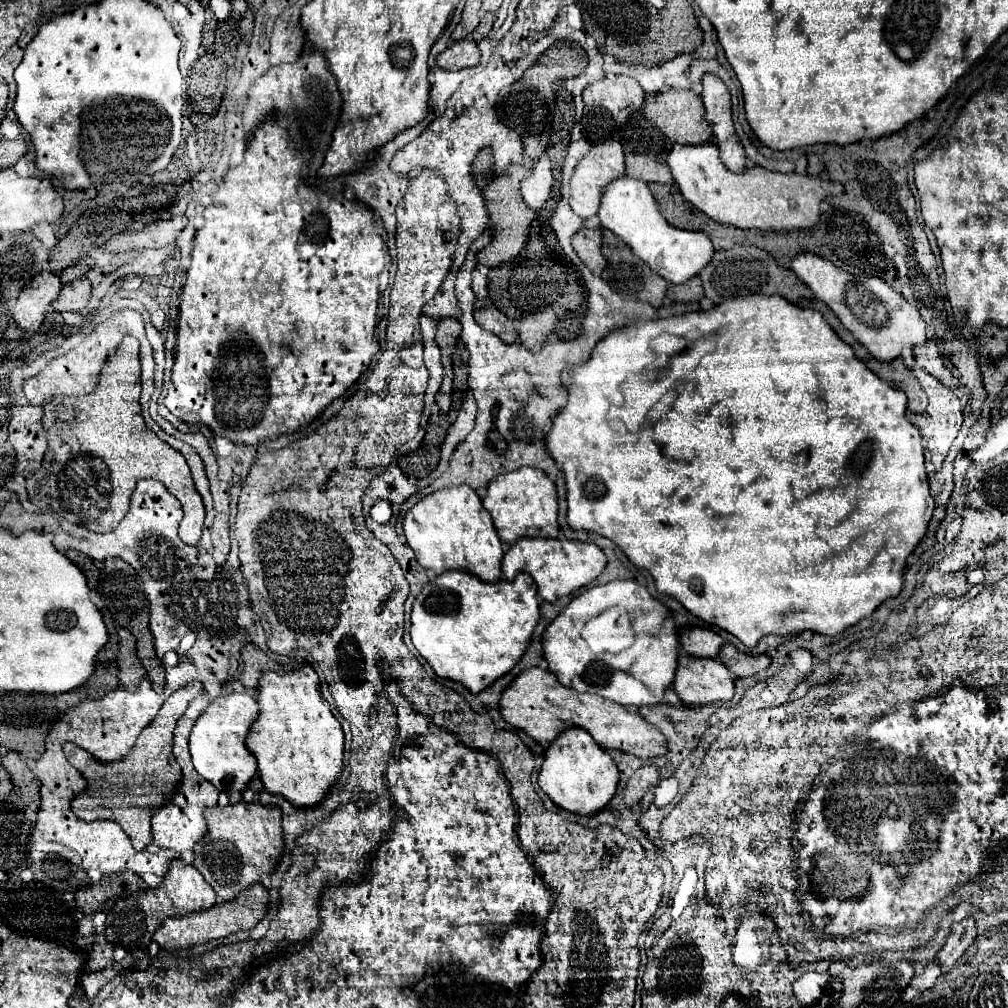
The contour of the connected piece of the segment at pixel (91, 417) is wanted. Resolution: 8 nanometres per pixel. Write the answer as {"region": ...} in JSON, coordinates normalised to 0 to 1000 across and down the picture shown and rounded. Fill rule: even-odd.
{"region":[[[124,333],[120,343],[116,345],[116,349],[112,353],[108,353],[102,361],[102,367],[100,367],[100,373],[98,373],[98,381],[94,383],[92,389],[88,391],[82,391],[82,393],[64,393],[64,391],[57,391],[57,393],[51,393],[49,399],[43,401],[43,425],[45,425],[45,431],[47,431],[47,448],[45,448],[45,454],[41,458],[41,464],[27,476],[27,488],[29,488],[29,494],[35,502],[39,504],[45,504],[45,506],[53,506],[53,508],[59,508],[63,510],[68,518],[72,520],[80,520],[92,528],[108,528],[112,526],[112,522],[116,522],[116,518],[120,518],[120,514],[126,510],[128,506],[128,496],[130,496],[130,490],[134,486],[134,480],[140,476],[140,474],[152,474],[152,476],[158,476],[166,482],[166,486],[180,498],[182,502],[182,516],[178,520],[178,534],[184,538],[184,540],[195,540],[197,534],[199,534],[199,522],[201,522],[201,514],[203,514],[203,504],[201,504],[201,498],[199,498],[199,492],[197,488],[193,486],[193,480],[191,480],[191,474],[189,474],[189,466],[186,462],[186,456],[182,454],[180,448],[172,446],[164,437],[160,437],[152,427],[148,427],[144,423],[144,417],[140,413],[140,401],[138,401],[138,395],[140,395],[140,359],[138,359],[138,339],[136,335],[132,333]]]}

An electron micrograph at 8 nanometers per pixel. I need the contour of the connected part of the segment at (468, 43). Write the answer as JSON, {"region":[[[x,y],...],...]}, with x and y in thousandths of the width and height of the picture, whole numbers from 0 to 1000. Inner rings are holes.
{"region":[[[459,38],[455,42],[445,44],[436,56],[434,56],[434,65],[439,69],[457,69],[475,63],[477,52],[473,44],[467,38]]]}

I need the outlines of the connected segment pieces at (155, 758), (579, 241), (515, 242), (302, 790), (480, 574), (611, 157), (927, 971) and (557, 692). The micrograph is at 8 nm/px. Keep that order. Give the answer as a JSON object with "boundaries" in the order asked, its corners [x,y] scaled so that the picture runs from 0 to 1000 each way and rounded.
{"boundaries":[[[[188,677],[188,688],[182,688],[182,683],[172,687],[162,696],[156,712],[138,728],[132,744],[126,746],[124,752],[108,756],[104,770],[86,770],[86,782],[70,794],[70,804],[80,813],[112,813],[122,821],[136,843],[150,837],[150,802],[160,800],[180,776],[180,762],[170,748],[172,724],[189,694],[199,687],[199,681],[199,677]]],[[[578,226],[568,234],[568,248],[572,250],[572,254],[580,260],[580,264],[590,270],[596,272],[602,258],[596,252],[596,228],[594,228],[594,240],[590,234],[590,228]]],[[[489,177],[489,181],[479,188],[479,196],[481,196],[483,210],[489,218],[491,230],[489,230],[485,244],[481,244],[477,250],[473,250],[473,260],[487,266],[487,264],[501,262],[515,252],[515,248],[519,246],[519,242],[523,238],[525,224],[531,218],[531,208],[521,204],[517,190],[515,190],[515,181],[497,181],[497,177]]],[[[295,657],[293,663],[285,667],[285,671],[273,665],[263,665],[255,681],[255,698],[257,710],[251,716],[243,738],[255,752],[255,762],[263,784],[283,790],[289,798],[297,802],[318,796],[324,790],[324,784],[334,776],[338,768],[340,722],[330,710],[326,696],[318,688],[318,677],[314,667],[305,657]]],[[[445,482],[418,494],[404,506],[400,526],[414,558],[432,569],[441,565],[463,565],[481,577],[493,577],[497,573],[499,540],[485,508],[481,508],[477,494],[467,482]]],[[[610,137],[588,143],[586,149],[574,159],[574,163],[572,163],[570,169],[568,169],[568,175],[566,175],[566,194],[564,194],[564,204],[566,204],[566,208],[568,208],[572,214],[576,214],[578,218],[590,214],[590,212],[592,212],[592,206],[594,206],[594,198],[596,198],[596,192],[598,192],[598,187],[600,187],[608,177],[618,175],[618,171],[620,171],[618,147],[616,147],[616,143],[614,143]]],[[[927,953],[920,958],[909,956],[908,968],[906,968],[906,972],[902,974],[902,978],[900,978],[900,982],[898,982],[898,986],[896,986],[894,992],[896,992],[898,996],[902,996],[908,988],[912,988],[914,984],[922,982],[934,966],[935,963],[933,958]]],[[[523,663],[519,665],[497,688],[495,706],[501,716],[519,724],[527,732],[537,738],[549,736],[553,728],[561,722],[578,722],[582,724],[590,736],[598,742],[612,742],[634,752],[654,750],[662,744],[662,736],[658,728],[644,716],[640,716],[634,706],[624,704],[608,694],[600,694],[596,690],[572,688],[563,681],[557,681],[553,673],[539,663]]]]}

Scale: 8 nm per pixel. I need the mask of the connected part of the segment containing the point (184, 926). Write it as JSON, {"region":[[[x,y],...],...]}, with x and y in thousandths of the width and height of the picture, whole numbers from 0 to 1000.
{"region":[[[259,875],[249,877],[235,891],[231,891],[227,895],[213,897],[209,903],[195,903],[195,905],[178,909],[178,911],[166,911],[160,917],[160,921],[152,927],[152,933],[164,942],[176,942],[176,940],[188,940],[191,937],[219,933],[219,931],[223,931],[227,927],[233,927],[237,923],[249,923],[263,909],[265,893],[267,893],[265,881]]]}

